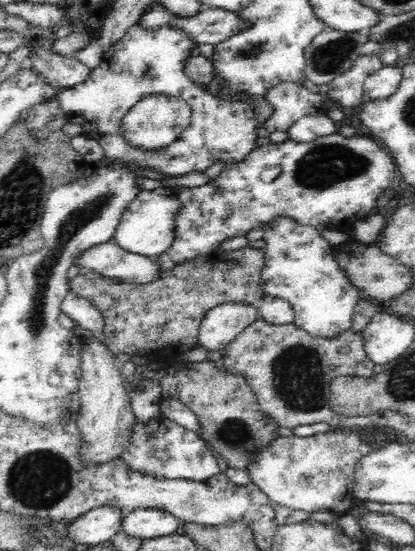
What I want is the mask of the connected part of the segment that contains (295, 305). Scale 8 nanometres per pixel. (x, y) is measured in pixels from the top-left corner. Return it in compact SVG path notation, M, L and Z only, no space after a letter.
M275 216L263 228L265 241L265 262L260 274L260 289L263 296L271 296L286 300L294 311L294 324L308 332L311 336L321 338L336 337L341 332L350 330L354 308L364 297L360 288L351 281L345 269L336 257L335 246L331 246L321 234L320 229L309 224L298 224L289 216Z

